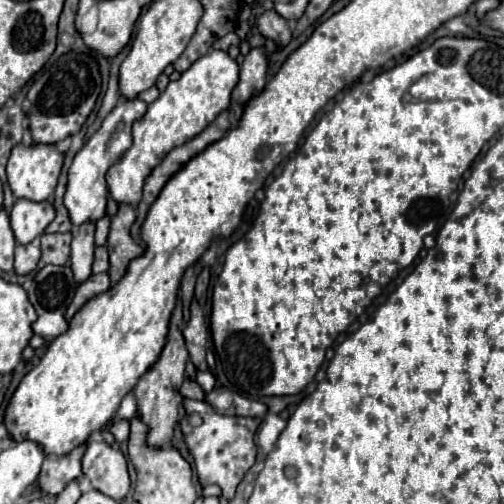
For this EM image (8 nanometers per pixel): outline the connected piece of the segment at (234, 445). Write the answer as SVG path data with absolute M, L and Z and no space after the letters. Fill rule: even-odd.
M185 398L187 416L181 420L181 430L185 442L193 454L197 466L197 478L201 486L217 484L223 492L223 498L231 500L245 472L255 464L257 446L255 446L255 430L259 426L259 418L243 418L243 416L219 416L207 402ZM197 414L201 418L201 426L191 426L189 416Z

